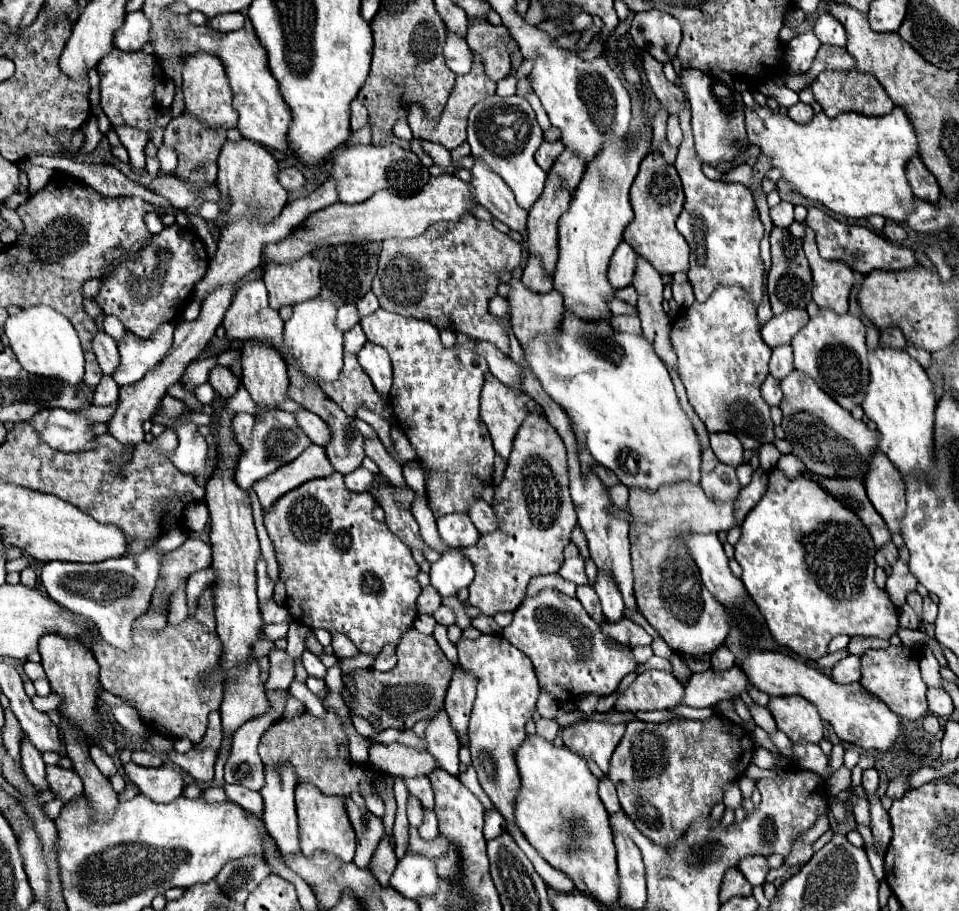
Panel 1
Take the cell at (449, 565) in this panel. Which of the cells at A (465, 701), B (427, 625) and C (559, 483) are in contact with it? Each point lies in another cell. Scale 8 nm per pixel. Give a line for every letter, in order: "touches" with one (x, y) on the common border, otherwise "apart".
A: apart
B: apart
C: touches (470, 563)

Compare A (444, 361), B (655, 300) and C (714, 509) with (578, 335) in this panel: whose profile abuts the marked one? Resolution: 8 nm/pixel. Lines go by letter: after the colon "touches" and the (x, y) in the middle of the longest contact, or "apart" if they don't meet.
A: apart
B: touches (656, 352)
C: touches (665, 485)

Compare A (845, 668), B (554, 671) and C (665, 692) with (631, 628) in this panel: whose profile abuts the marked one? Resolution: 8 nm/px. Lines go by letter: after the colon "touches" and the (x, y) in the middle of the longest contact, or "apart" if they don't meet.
A: apart
B: touches (606, 634)
C: apart

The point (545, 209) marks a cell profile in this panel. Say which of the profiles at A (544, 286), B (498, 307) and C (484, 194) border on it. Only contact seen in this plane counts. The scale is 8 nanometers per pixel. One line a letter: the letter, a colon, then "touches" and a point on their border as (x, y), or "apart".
A: touches (541, 265)
B: apart
C: touches (526, 220)

